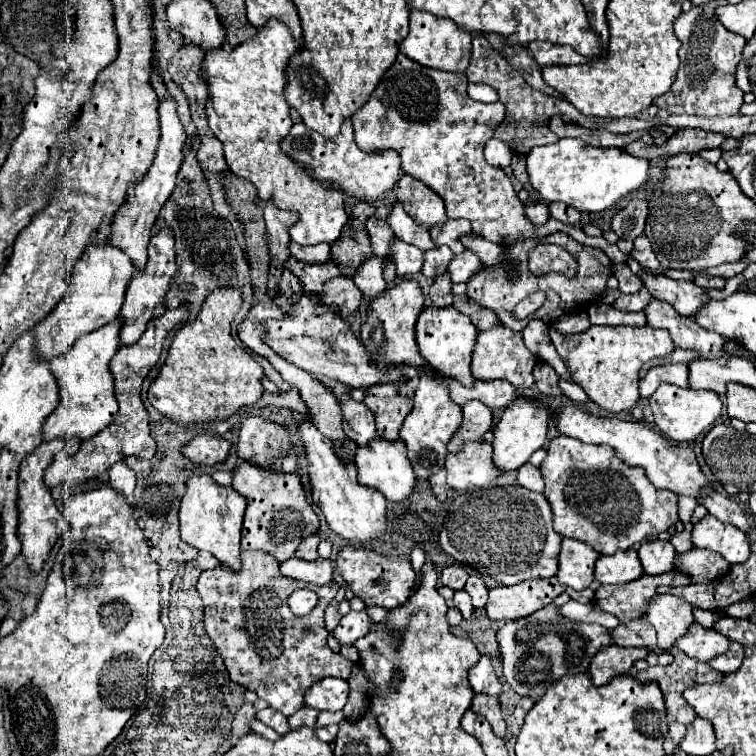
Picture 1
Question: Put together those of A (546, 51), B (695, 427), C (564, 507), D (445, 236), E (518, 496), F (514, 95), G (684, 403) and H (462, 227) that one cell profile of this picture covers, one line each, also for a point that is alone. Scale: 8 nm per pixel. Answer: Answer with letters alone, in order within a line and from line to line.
A
B G
C
D H
E
F

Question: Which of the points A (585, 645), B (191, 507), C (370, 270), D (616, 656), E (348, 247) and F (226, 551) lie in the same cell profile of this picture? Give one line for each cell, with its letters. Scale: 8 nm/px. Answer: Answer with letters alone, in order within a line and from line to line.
A
B F
C
D
E

